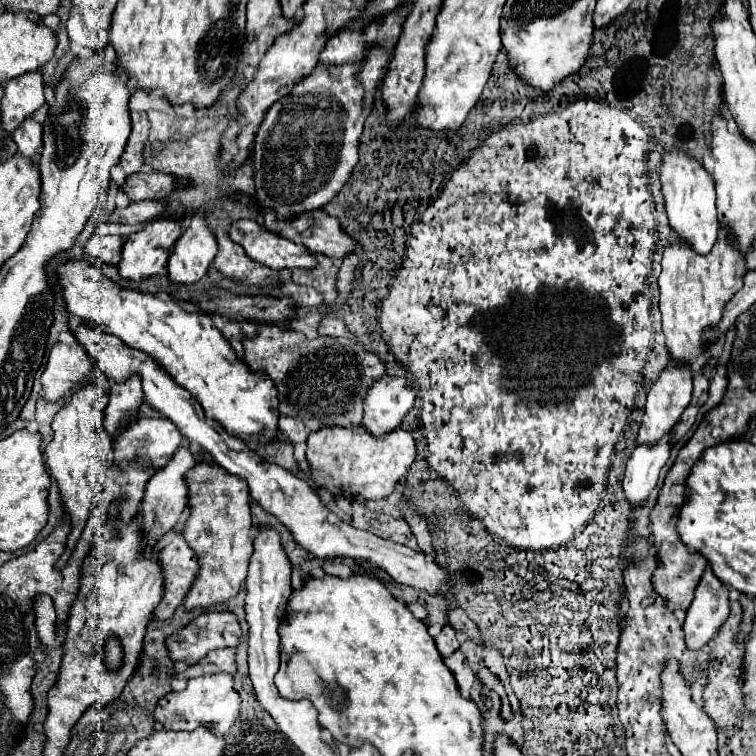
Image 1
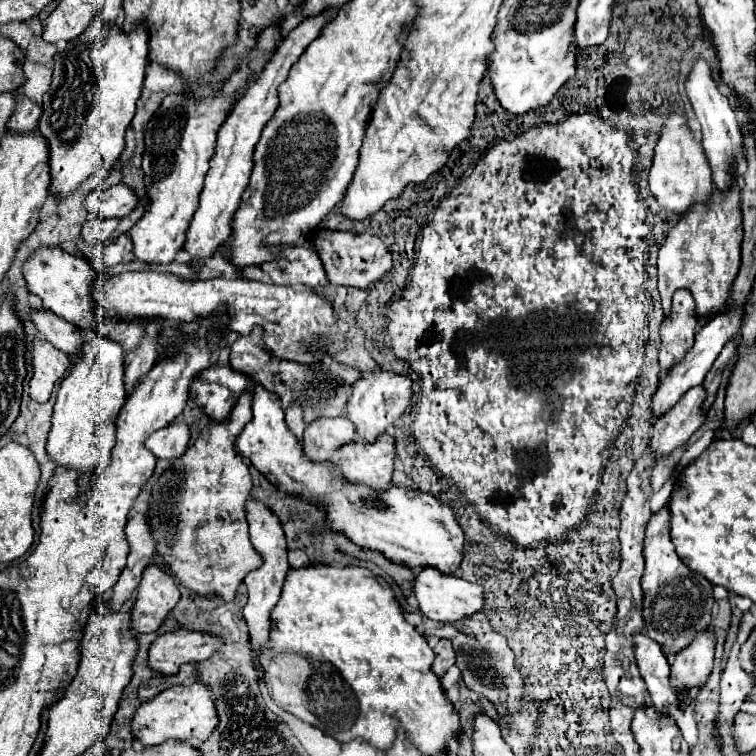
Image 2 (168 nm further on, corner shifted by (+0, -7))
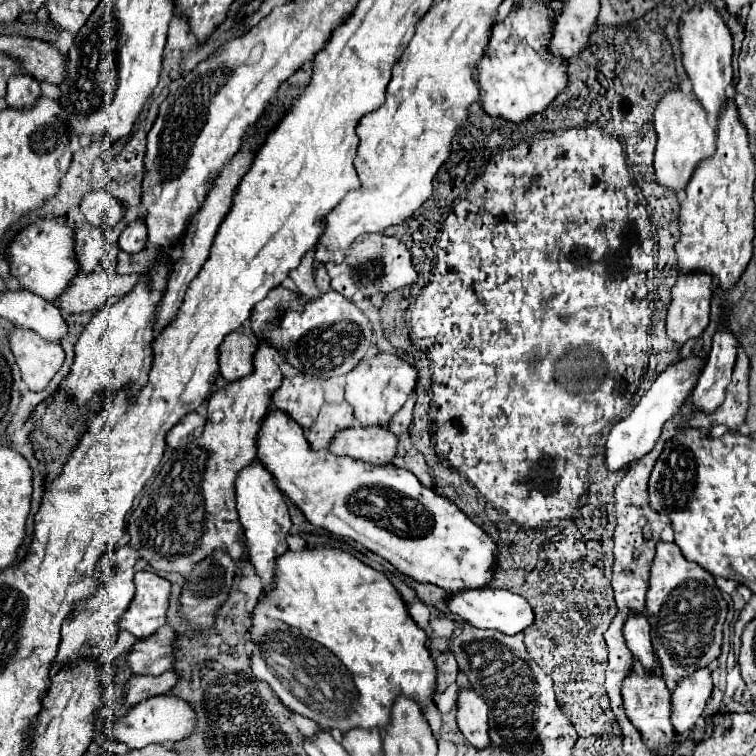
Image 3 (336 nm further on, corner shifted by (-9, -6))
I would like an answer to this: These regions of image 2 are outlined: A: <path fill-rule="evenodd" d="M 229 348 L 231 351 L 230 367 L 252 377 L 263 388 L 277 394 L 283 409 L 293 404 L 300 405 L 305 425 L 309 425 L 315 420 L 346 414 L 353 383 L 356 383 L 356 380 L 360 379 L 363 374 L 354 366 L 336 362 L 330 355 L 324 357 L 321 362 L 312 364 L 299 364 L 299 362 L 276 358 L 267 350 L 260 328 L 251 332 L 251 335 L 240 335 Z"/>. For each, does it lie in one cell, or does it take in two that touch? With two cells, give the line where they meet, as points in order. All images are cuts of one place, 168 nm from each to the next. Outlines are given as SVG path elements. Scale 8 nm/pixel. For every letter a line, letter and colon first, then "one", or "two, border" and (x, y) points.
A: one

